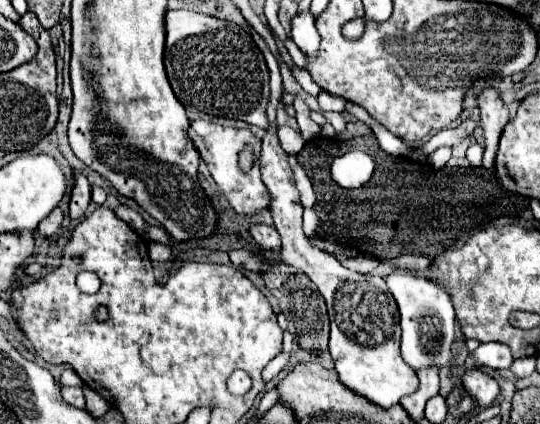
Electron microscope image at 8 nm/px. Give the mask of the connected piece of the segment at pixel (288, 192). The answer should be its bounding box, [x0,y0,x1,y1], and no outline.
[248,24,418,408]

